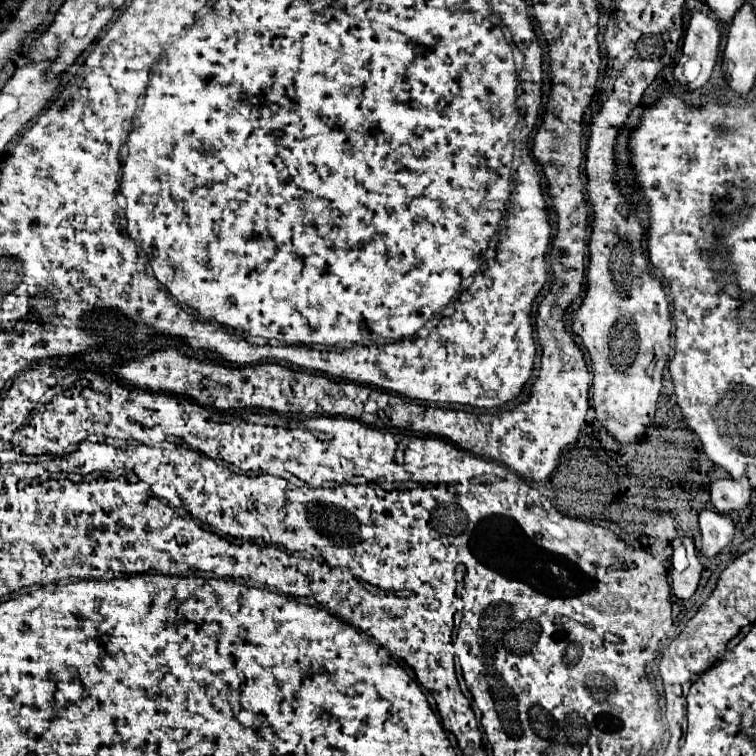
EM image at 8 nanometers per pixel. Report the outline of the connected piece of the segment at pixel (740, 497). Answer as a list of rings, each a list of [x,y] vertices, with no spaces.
[[[717,479],[711,483],[711,501],[719,513],[741,511],[749,505],[751,485],[743,479]]]

